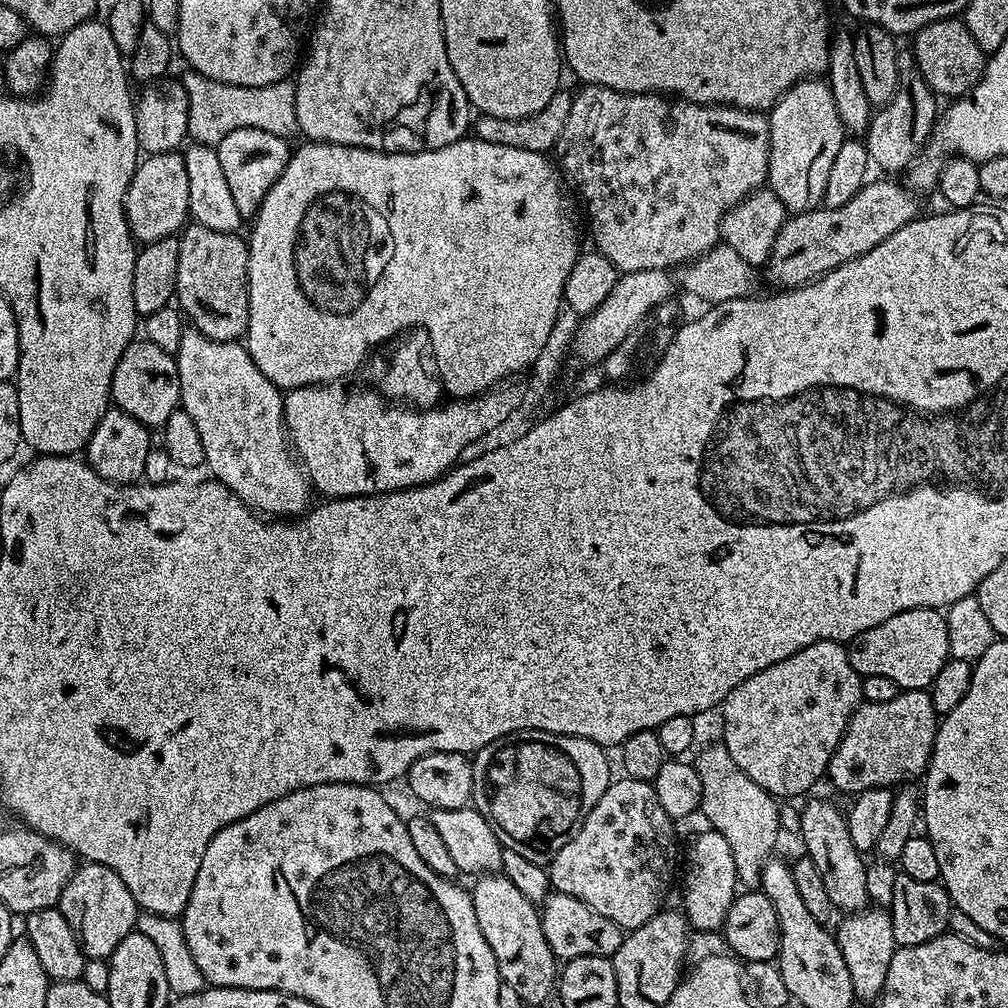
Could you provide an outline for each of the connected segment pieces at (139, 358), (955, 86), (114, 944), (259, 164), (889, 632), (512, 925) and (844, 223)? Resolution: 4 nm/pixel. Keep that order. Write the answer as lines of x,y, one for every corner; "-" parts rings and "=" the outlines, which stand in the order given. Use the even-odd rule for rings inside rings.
146,338
129,344
112,375
110,400
115,407
138,418
138,422
149,426
164,425
166,418
170,418
170,414
180,408
180,379
175,355
158,350
158,346
=
963,19
935,20
915,33
913,40
916,41
910,45
910,51
916,59
915,71
922,74
937,97
959,98
966,95
984,73
986,53
980,49
978,42
974,42
974,38
970,38
970,30
966,30
=
81,863
66,882
58,905
61,914
70,922
70,930
80,940
89,960
107,960
114,949
121,947
128,935
133,935
138,909
126,882
101,864
=
243,128
230,130
222,138
220,144
215,145
218,162
222,162
222,171
230,185
230,194
234,203
238,205
241,218
255,217
260,208
262,198
270,190
270,186
280,177
290,155
289,141
282,136
275,136
266,130
=
911,608
847,641
850,666
861,676
891,678
901,690
931,689
948,655
948,618
938,608
=
484,874
479,877
470,891
474,902
474,914
478,914
478,926
482,930
482,938
490,942
490,950
494,950
494,958
498,962
500,979
506,986
511,986
518,993
518,998
526,1006
544,1004
553,999
558,988
558,958
550,950
546,942
546,934
542,934
542,922
537,905
528,901
503,874
=
892,178
880,179
884,180
869,179
864,187
858,190
858,194
854,194
854,198
850,198
850,202
846,202
846,206
837,208
821,206
812,212
798,212
789,215
774,242
766,265
769,282
776,284
772,286
780,290
787,290
799,288
802,284
811,284
812,281
819,280
820,277
834,271
838,266
874,250
874,246
878,246
878,242
886,242
886,238
890,238
890,234
894,234
894,230
902,230
902,226
906,226
911,220
915,220
921,215
922,209
920,209
919,202
916,201
919,199
903,183
895,184
892,181
895,179

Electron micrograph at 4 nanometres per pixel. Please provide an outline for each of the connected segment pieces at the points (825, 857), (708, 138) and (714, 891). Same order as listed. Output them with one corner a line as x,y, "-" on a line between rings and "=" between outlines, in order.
812,800
800,816
800,832
804,835
804,848
807,859
818,866
822,882
826,885
826,894
830,894
833,909
851,914
869,907
866,894
866,860
859,850
850,842
850,830
843,811
839,812
828,800
=
589,84
589,85
587,85
587,86
584,86
584,87
581,87
581,89
582,89
582,90
581,90
581,92
580,92
580,93
579,93
579,92
578,92
578,91
577,91
577,92
576,92
576,93
575,93
575,95
573,95
573,97
572,97
572,105
571,105
571,106
570,106
570,114
569,114
569,115
568,115
568,116
567,116
567,118
566,118
566,126
562,126
562,134
561,134
561,135
560,135
560,137
559,137
559,138
558,138
558,142
557,142
557,143
556,143
556,146
555,146
555,149
554,149
554,152
555,152
555,155
557,155
557,154
558,154
558,155
560,155
560,160
559,160
559,159
558,159
558,164
559,164
559,167
560,167
560,168
561,168
561,169
562,169
562,172
563,172
563,175
564,175
564,176
565,176
565,177
567,177
567,179
568,179
568,180
569,180
569,181
571,181
571,180
570,180
570,179
572,179
572,180
573,180
573,182
574,182
574,183
576,183
576,188
577,188
577,189
576,189
576,188
575,188
575,191
576,191
576,192
577,192
577,193
578,193
578,196
579,196
579,192
578,192
578,191
580,191
580,196
581,196
581,197
580,197
580,196
579,196
579,199
580,199
580,200
581,200
581,201
582,201
582,204
583,204
583,200
582,200
582,199
584,199
584,204
585,204
585,206
586,206
586,207
588,207
588,220
587,220
587,216
586,216
586,224
589,224
589,226
590,226
590,227
592,227
592,240
593,240
593,242
594,242
594,243
596,243
596,244
593,244
593,245
594,245
594,248
595,248
595,251
598,251
598,252
601,252
601,254
602,254
602,255
603,255
603,256
605,256
605,257
606,257
606,259
608,259
608,261
610,261
610,262
611,262
611,263
612,263
612,265
614,265
614,266
615,266
615,268
616,268
616,269
618,269
618,270
619,270
619,271
620,271
620,272
621,272
621,273
625,273
625,272
637,272
637,271
638,271
638,270
658,270
658,269
659,269
659,268
662,268
662,269
665,269
665,270
672,270
672,269
675,269
675,268
676,268
676,267
677,267
677,266
679,266
679,265
682,265
682,264
687,264
687,263
688,263
688,261
690,261
690,260
696,260
696,259
697,259
697,258
699,258
699,257
700,257
700,256
704,256
704,255
706,255
706,254
707,254
707,252
709,252
709,250
711,250
711,248
714,248
714,247
717,247
717,245
719,245
719,244
720,244
720,243
721,243
721,240
722,240
722,239
721,239
721,237
720,237
720,224
721,224
721,223
722,223
722,221
724,221
724,216
725,216
725,215
726,215
726,214
727,214
727,212
728,212
728,211
730,211
730,210
731,210
731,208
733,208
733,206
735,206
735,204
736,204
736,203
738,203
738,202
739,202
739,201
740,201
740,200
742,200
742,199
744,199
744,197
746,197
746,196
749,196
749,195
750,195
750,194
751,194
751,193
752,193
752,192
754,192
754,191
757,191
757,190
759,190
759,189
761,189
761,188
763,188
763,187
765,187
765,184
766,184
766,181
767,181
767,179
768,179
768,159
769,159
769,158
770,158
770,150
771,150
771,149
772,149
772,147
771,147
771,146
770,146
770,138
769,138
769,137
768,137
768,117
767,117
767,115
765,115
765,113
764,113
764,112
752,112
752,111
751,111
751,110
749,110
749,108
730,108
730,107
728,107
728,105
727,105
727,104
695,104
695,103
694,103
694,101
692,101
692,100
685,100
685,99
683,99
683,98
669,98
669,97
668,97
668,96
667,96
667,95
664,95
664,94
657,94
657,93
655,93
655,92
619,92
619,91
618,91
618,90
614,90
614,89
613,89
613,88
603,88
603,86
601,86
601,84
=
706,828
690,844
684,872
684,905
689,925
696,931
719,931
738,892
738,874
734,854
726,838
713,828

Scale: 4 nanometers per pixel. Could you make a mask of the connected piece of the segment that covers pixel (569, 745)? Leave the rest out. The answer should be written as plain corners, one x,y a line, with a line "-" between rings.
515,732
482,746
471,757
472,787
471,803
491,823
494,834
504,848
522,854
535,864
549,865
553,856
582,830
590,810
602,798
614,779
608,765
609,753
592,740
581,736
559,736
553,732

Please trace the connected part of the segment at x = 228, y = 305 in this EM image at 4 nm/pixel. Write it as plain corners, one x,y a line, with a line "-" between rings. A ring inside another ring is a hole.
195,222
179,233
178,278
175,303
190,321
191,327
206,334
208,340
239,341
248,331
250,306
248,305
248,241
243,235
222,230
210,230

